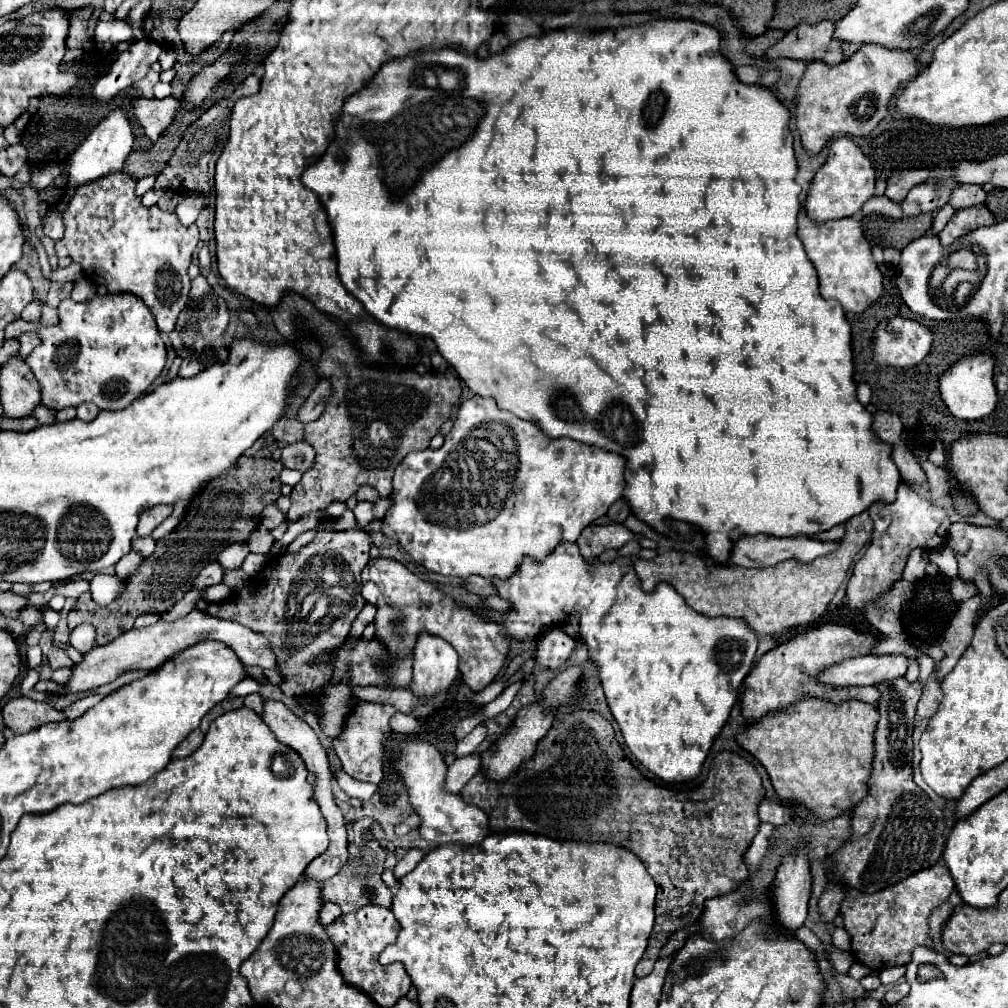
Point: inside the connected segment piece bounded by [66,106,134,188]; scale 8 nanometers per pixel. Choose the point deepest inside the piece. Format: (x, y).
(106, 147)

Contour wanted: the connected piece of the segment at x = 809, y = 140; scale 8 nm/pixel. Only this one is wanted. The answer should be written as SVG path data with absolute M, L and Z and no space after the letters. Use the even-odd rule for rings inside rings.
M862 44L848 60L830 66L810 62L798 90L798 130L804 150L818 154L828 140L836 136L868 136L888 114L892 96L898 88L914 80L922 70L920 60L910 50L886 48L880 44Z

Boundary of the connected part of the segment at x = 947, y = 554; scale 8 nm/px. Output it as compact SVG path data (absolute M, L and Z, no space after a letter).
M948 544L946 546L938 546L938 548L932 548L930 562L934 562L940 568L940 572L944 572L946 576L956 576L956 572L958 572L956 554L954 554L954 550Z

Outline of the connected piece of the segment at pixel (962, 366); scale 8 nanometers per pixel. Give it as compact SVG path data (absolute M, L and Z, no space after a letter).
M984 352L982 356L972 356L956 362L950 370L944 372L944 376L940 378L940 394L944 404L956 418L980 420L996 408L998 398L992 382L992 370L994 370L994 360L990 358L990 352Z

